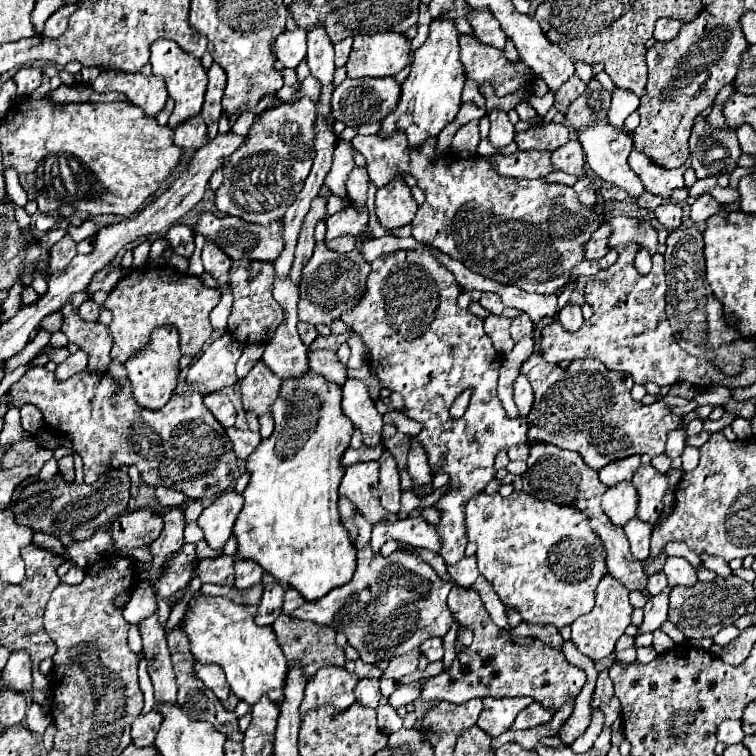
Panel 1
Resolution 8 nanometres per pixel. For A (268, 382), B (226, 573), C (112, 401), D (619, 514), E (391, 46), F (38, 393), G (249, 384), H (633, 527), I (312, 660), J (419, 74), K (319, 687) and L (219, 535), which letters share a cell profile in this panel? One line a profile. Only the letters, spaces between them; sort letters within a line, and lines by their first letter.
A G
B
C F
D
E
H
I
J
K
L

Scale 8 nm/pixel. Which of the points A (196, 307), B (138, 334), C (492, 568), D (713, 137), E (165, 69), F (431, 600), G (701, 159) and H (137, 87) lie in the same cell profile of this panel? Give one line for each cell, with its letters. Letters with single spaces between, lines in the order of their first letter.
A B
C
D G
E
F
H

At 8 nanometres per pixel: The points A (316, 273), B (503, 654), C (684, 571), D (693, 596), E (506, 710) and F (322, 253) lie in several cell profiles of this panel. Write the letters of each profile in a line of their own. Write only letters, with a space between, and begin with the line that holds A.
A F
B
C
D
E

